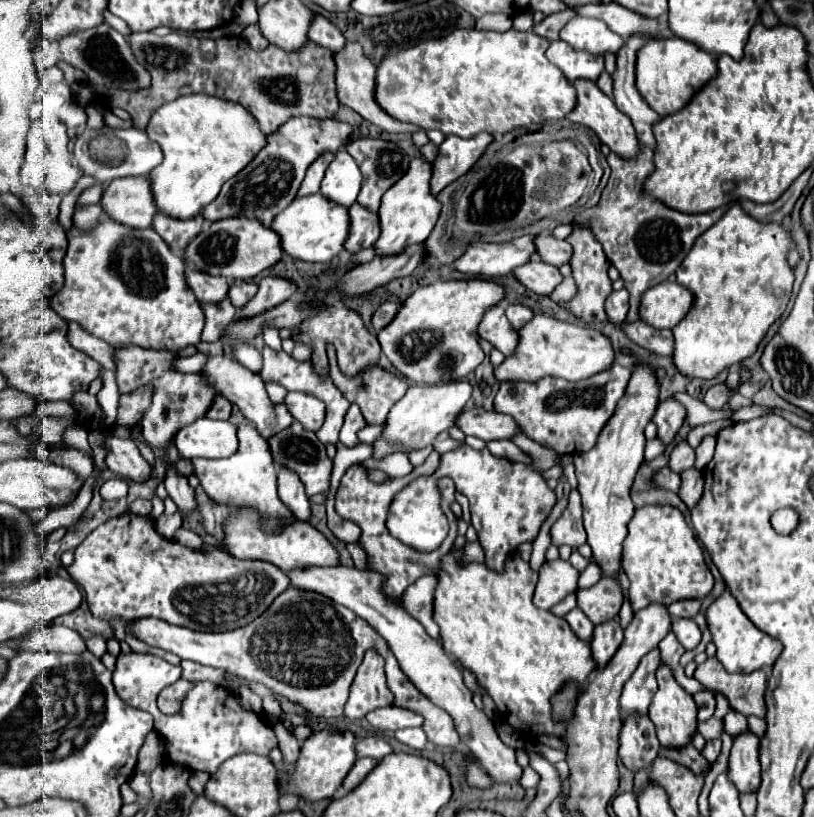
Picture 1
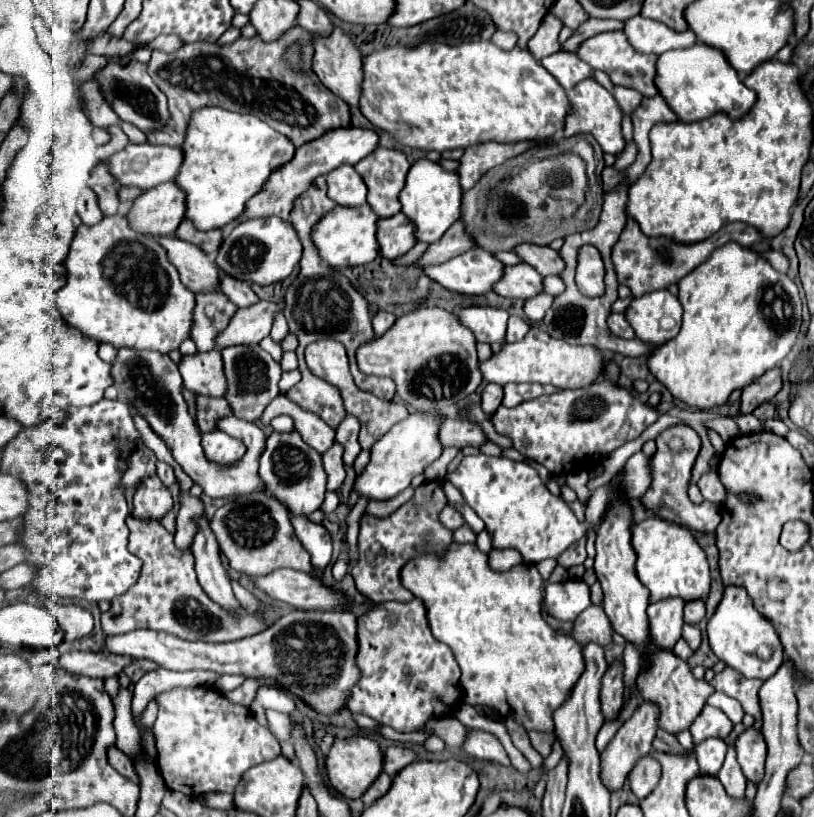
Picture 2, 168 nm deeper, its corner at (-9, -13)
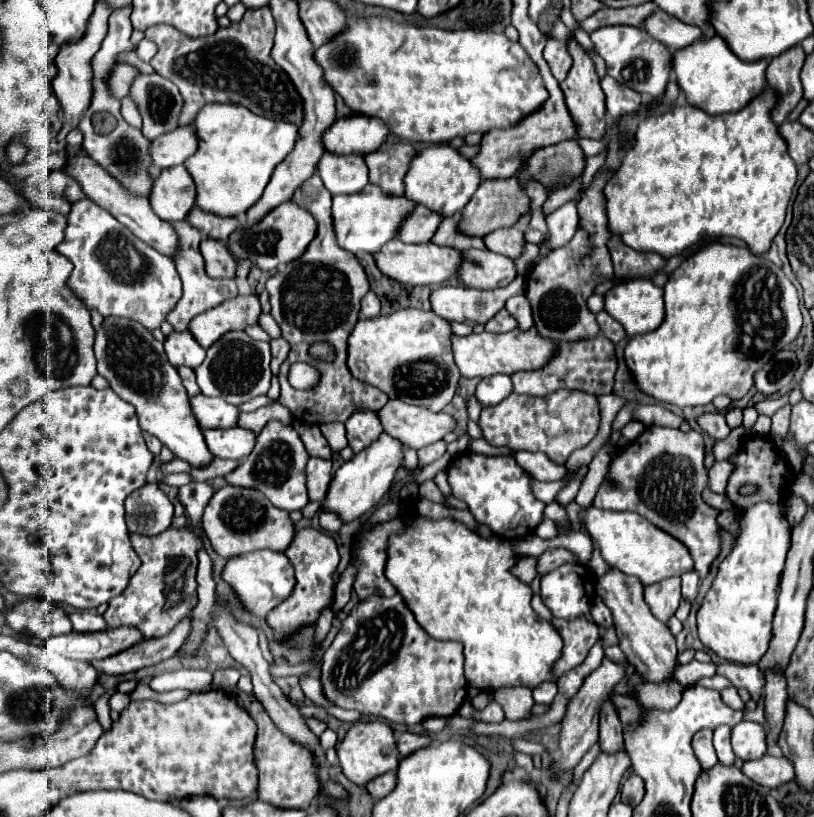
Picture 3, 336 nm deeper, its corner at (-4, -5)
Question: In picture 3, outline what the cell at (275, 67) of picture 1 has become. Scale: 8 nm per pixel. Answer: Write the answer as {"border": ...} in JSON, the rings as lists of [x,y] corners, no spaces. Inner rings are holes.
{"border":[[[269,8],[261,12],[245,12],[243,20],[231,24],[229,28],[219,28],[213,36],[193,40],[181,36],[173,26],[157,24],[145,30],[145,38],[157,44],[157,54],[151,58],[151,66],[157,74],[171,80],[185,104],[179,116],[179,126],[189,126],[193,116],[207,104],[239,104],[251,112],[277,120],[289,120],[295,126],[303,122],[303,100],[289,80],[289,76],[271,60],[269,52],[273,48],[275,22]]]}

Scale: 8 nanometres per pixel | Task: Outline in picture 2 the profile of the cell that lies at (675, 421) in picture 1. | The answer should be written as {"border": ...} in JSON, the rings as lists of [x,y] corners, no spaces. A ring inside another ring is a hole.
{"border":[[[674,426],[664,430],[658,438],[656,438],[656,454],[650,458],[650,474],[652,474],[652,482],[650,488],[646,490],[646,494],[640,498],[640,502],[644,504],[644,508],[652,514],[656,514],[658,518],[684,526],[692,532],[700,532],[700,534],[708,534],[714,532],[722,520],[720,510],[716,504],[694,504],[688,498],[688,484],[692,478],[692,466],[696,462],[696,456],[700,452],[700,438],[698,434],[690,428],[690,426]]]}

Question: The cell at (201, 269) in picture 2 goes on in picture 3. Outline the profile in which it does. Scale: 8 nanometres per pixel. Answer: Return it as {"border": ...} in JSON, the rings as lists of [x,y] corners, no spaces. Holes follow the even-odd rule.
{"border":[[[73,156],[69,158],[69,164],[67,164],[67,172],[83,186],[83,192],[97,204],[101,204],[103,208],[109,208],[109,212],[121,220],[121,224],[125,224],[133,234],[137,234],[137,238],[141,238],[143,242],[147,242],[151,248],[155,248],[157,252],[169,256],[169,258],[175,258],[175,254],[179,252],[181,248],[181,242],[179,242],[179,236],[175,232],[175,228],[157,218],[155,212],[151,210],[149,206],[149,200],[141,194],[133,194],[129,192],[117,178],[113,178],[109,172],[105,172],[93,158],[89,156]]]}

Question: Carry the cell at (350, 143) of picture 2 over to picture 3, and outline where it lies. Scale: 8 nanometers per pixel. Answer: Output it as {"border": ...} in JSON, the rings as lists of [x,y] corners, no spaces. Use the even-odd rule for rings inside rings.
{"border":[[[371,116],[339,118],[325,130],[321,144],[331,154],[369,154],[377,150],[389,136],[389,130],[381,120]]]}

